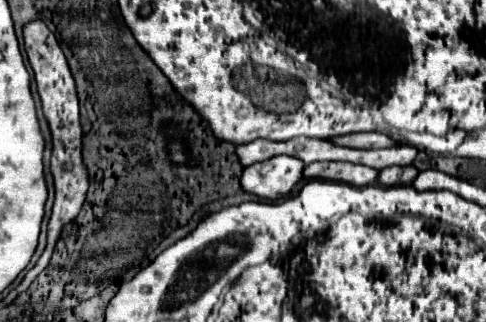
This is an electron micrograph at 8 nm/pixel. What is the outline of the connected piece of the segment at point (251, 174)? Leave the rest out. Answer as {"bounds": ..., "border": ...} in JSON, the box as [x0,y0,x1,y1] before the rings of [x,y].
{"bounds":[242,155,304,199],"border":[[[284,155],[254,163],[242,171],[242,191],[262,199],[280,199],[288,195],[292,187],[302,179],[302,169],[304,163]]]}

